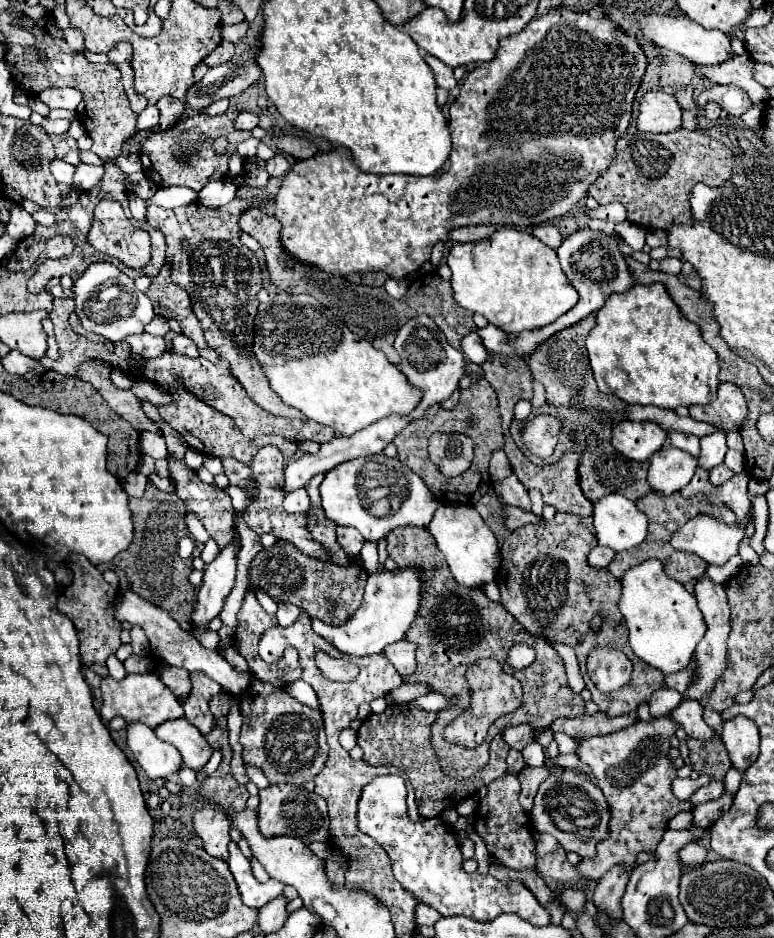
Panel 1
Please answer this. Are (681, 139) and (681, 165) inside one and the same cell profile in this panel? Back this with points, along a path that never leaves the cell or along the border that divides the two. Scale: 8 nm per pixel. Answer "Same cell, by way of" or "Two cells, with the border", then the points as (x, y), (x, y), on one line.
Same cell, by way of (681, 152)

